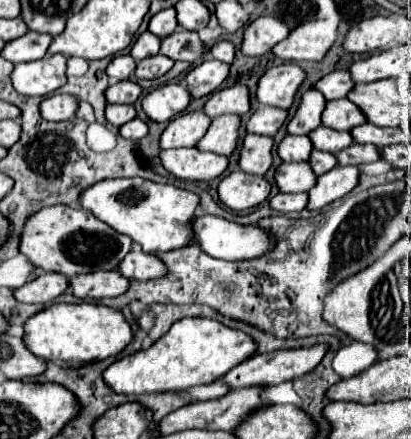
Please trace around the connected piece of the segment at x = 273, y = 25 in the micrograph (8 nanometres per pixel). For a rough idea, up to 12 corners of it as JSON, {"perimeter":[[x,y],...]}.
{"perimeter":[[275,17],[245,27],[241,51],[267,55],[291,29]]}

